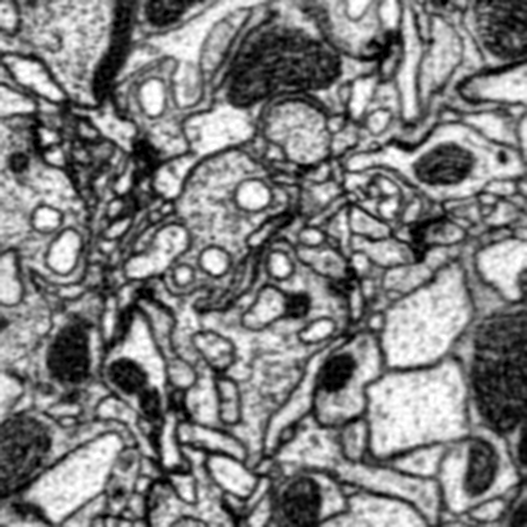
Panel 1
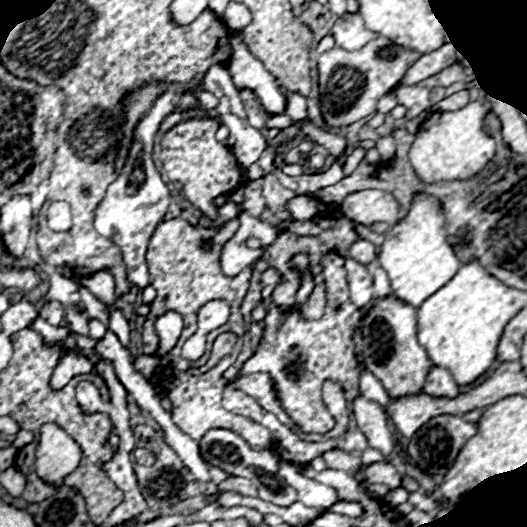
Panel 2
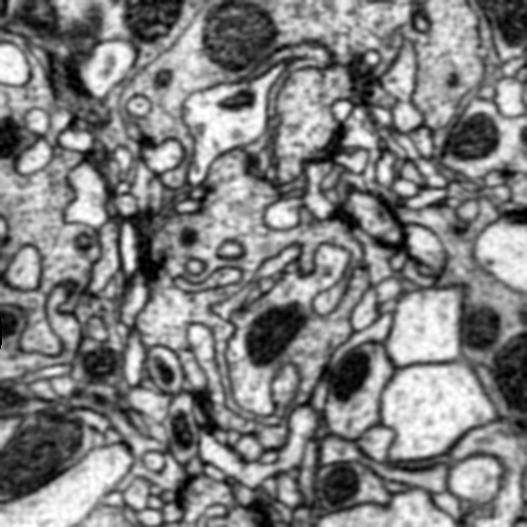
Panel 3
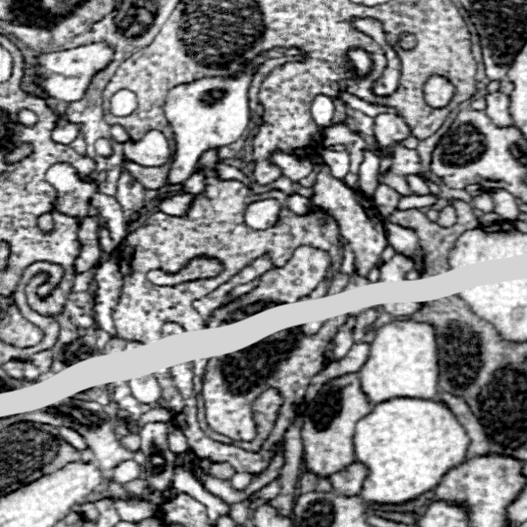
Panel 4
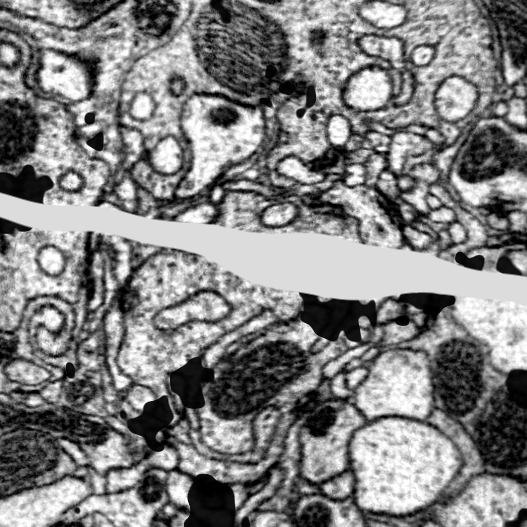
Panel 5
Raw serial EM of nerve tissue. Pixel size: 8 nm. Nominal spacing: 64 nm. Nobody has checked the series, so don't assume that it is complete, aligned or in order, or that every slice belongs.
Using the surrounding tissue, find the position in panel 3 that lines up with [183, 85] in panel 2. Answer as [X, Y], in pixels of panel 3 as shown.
[340, 46]

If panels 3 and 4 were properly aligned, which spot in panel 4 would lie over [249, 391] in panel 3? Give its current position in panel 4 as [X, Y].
[228, 413]

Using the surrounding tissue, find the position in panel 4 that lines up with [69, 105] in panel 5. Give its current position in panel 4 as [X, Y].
[53, 107]

